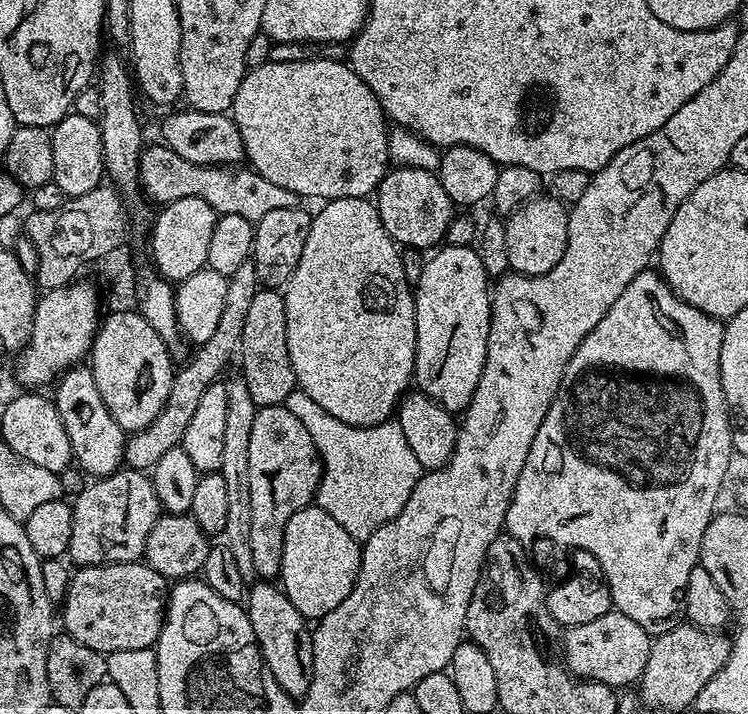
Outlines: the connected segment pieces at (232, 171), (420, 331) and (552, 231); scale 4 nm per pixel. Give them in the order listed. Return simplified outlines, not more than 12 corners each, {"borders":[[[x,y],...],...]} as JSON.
{"borders":[[[163,142],[140,153],[143,195],[202,198],[257,222],[297,206],[251,166],[199,164]],[[447,245],[414,287],[415,387],[463,413],[492,321],[479,251]],[[548,194],[506,220],[517,276],[541,276],[566,254],[569,209]]]}

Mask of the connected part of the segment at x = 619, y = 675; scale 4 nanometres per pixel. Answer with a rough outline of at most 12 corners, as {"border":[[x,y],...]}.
{"border":[[613,610],[563,634],[573,676],[624,690],[653,637]]}

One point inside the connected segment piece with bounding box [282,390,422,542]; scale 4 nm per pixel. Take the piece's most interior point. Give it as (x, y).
(368, 472)

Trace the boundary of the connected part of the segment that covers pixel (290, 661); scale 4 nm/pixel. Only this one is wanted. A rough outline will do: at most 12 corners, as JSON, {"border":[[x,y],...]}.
{"border":[[256,582],[246,611],[288,696],[312,681],[312,633],[283,587]]}

